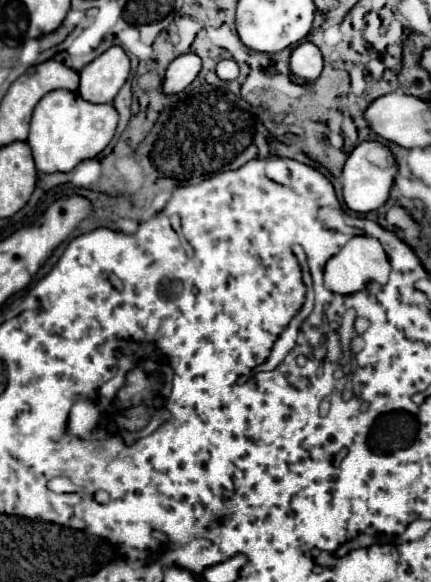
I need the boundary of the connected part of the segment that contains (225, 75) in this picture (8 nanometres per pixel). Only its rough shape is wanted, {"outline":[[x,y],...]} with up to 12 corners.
{"outline":[[233,60],[217,64],[217,76],[223,82],[239,76],[239,66]]}

